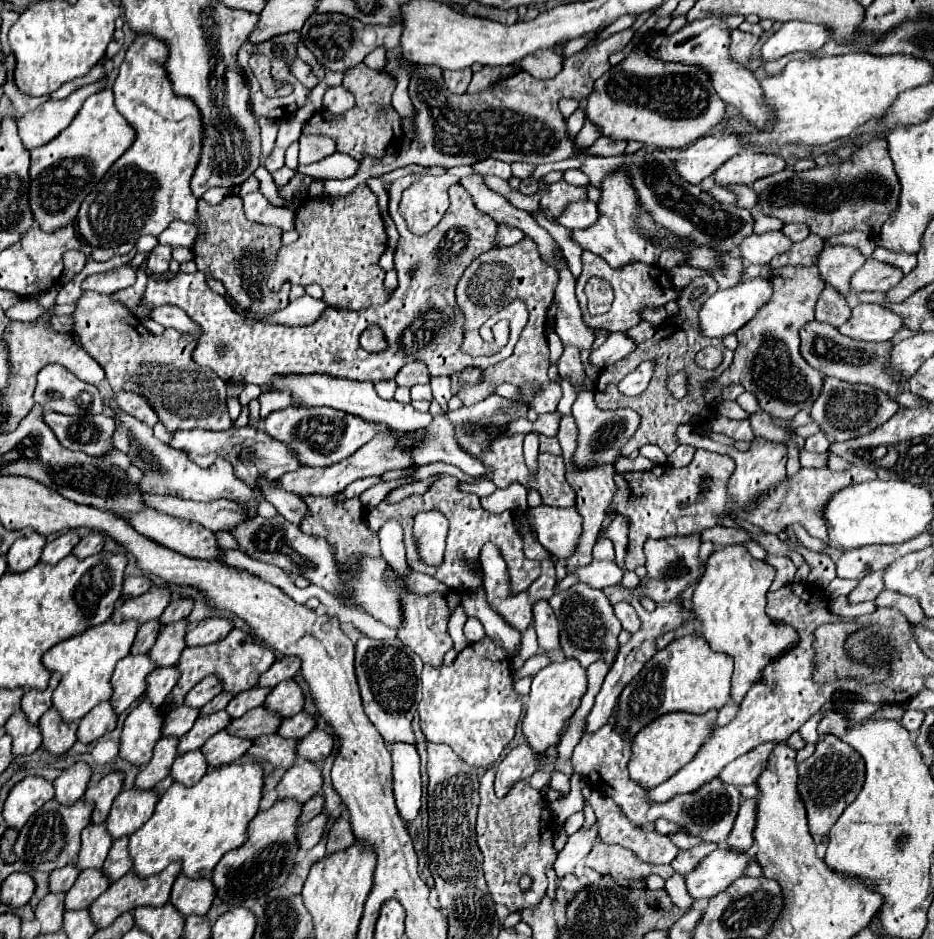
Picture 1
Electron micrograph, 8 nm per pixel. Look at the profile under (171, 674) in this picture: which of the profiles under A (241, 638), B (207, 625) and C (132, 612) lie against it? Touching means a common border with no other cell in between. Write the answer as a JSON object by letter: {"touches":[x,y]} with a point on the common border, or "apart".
{"A":{"touches":[172,687]},"B":"apart","C":"apart"}

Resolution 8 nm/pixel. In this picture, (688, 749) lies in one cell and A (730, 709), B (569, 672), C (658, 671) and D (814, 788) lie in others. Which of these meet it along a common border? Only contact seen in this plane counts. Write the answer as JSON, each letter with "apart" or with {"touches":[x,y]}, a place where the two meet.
{"A":{"touches":[716,719]},"B":"apart","C":{"touches":[675,711]},"D":"apart"}

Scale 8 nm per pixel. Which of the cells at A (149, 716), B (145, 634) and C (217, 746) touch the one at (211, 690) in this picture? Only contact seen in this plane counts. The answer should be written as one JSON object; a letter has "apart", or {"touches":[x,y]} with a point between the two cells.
{"A":"apart","B":"apart","C":"apart"}

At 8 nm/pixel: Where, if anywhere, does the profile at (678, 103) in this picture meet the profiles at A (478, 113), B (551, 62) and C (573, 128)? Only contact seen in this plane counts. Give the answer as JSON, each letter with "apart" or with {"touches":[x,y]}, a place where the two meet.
{"A":{"touches":[594,83]},"B":"apart","C":{"touches":[585,111]}}

